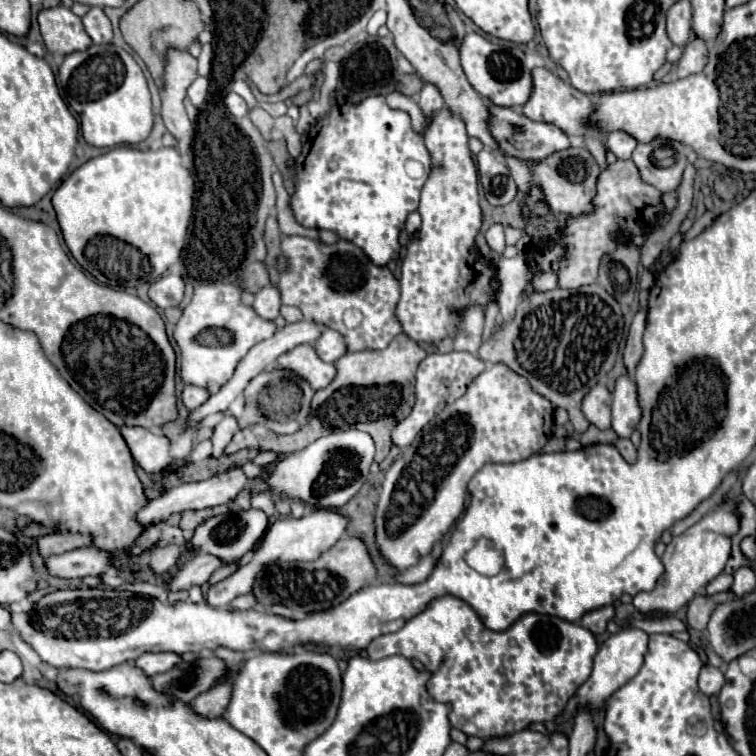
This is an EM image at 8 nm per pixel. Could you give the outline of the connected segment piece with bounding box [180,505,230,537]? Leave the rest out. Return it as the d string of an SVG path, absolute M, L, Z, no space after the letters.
M224 505L224 507L214 507L214 509L202 509L197 511L184 511L180 520L180 529L184 531L186 537L190 537L194 533L194 529L204 523L206 519L214 517L214 515L220 515L220 513L228 513L230 511L230 505Z

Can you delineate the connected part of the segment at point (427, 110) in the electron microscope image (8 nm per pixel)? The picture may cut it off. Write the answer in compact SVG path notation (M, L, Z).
M424 83L420 97L418 97L418 103L420 103L420 109L426 117L432 117L434 113L438 113L440 109L446 107L446 103L444 103L444 99L434 83Z

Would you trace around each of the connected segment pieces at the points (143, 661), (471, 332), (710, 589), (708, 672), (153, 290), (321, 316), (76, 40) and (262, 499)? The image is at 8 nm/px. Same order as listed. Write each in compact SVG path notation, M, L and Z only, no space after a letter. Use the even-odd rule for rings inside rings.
M144 653L132 661L132 665L144 675L164 673L172 669L176 663L180 663L180 657L176 653Z
M482 305L466 307L462 319L464 323L460 325L458 337L454 339L454 349L476 355L482 341L482 331L484 331L484 307Z
M720 573L714 581L710 581L706 585L706 595L714 595L714 593L720 593L720 591L728 591L732 585L732 575L726 575L726 573Z
M704 665L698 675L698 687L704 695L716 695L724 687L724 673L720 667Z
M164 275L150 287L150 299L156 307L176 307L184 299L184 279L180 275Z
M290 235L282 239L282 257L286 269L280 273L280 293L284 305L294 305L304 313L304 319L328 325L344 335L348 351L384 349L402 333L402 323L396 317L400 299L400 283L388 267L378 267L354 243L338 239L328 245L310 237ZM356 309L362 313L362 323L354 329L344 325L344 313Z
M60 5L40 11L38 23L44 45L50 53L70 55L74 51L84 51L92 45L92 39L84 31L82 19L74 15L68 7Z
M258 493L252 497L252 507L254 509L262 509L268 517L272 517L276 513L274 505L272 505L272 497L268 497L268 493Z

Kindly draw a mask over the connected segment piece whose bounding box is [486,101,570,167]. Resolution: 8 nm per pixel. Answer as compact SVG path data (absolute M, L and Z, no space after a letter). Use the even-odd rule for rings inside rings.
M486 101L486 103L488 103L488 131L492 133L498 149L504 155L520 159L528 167L534 167L536 163L550 157L554 151L562 151L562 149L570 147L568 135L562 129L556 129L556 125L538 123L538 121L528 119L528 117L524 117L520 107L498 107L490 101Z

